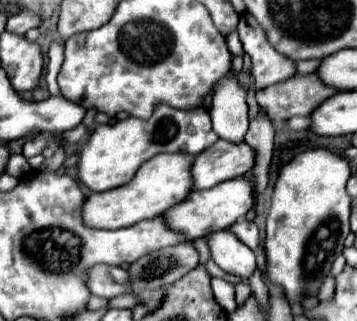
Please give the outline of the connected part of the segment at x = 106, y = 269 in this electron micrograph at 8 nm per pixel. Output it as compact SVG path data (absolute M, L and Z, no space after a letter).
M97 264L95 268L91 268L91 272L87 274L87 288L91 294L107 300L131 292L127 284L127 270L107 264Z

